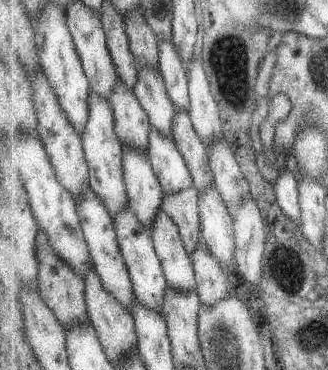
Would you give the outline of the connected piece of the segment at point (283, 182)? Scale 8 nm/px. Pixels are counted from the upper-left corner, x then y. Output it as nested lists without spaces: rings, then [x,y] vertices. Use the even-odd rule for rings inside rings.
[[[288,169],[283,171],[283,175],[277,179],[274,184],[276,203],[280,205],[280,209],[291,217],[297,225],[301,226],[301,202],[299,195],[299,182],[295,173],[291,173]]]

